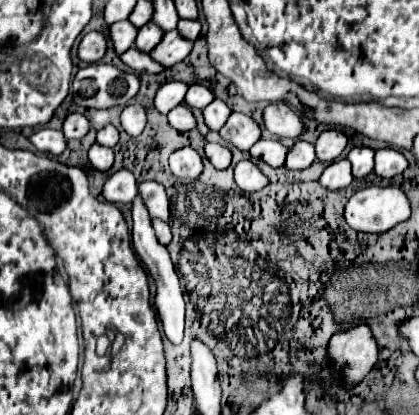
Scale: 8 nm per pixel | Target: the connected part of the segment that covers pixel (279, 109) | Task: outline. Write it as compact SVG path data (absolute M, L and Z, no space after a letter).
M270 104L262 112L264 128L278 138L298 138L302 134L302 120L300 116L286 104Z

